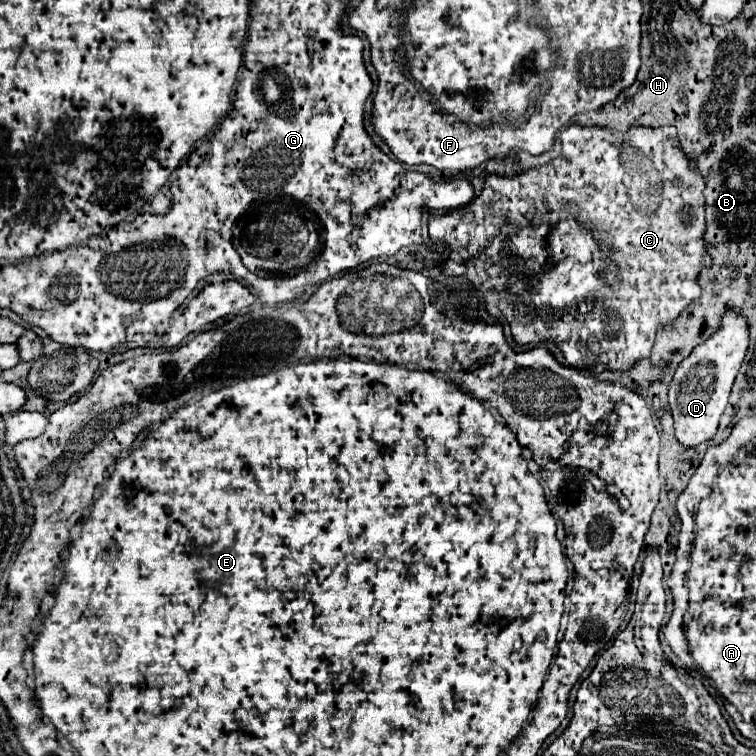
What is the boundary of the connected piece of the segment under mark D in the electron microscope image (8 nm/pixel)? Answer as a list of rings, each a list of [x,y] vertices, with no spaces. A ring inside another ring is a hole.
[[[726,308],[716,332],[710,334],[702,344],[698,344],[692,354],[676,368],[668,396],[674,416],[676,438],[684,446],[698,446],[702,442],[708,442],[716,434],[718,420],[728,404],[730,388],[740,370],[748,344],[750,332],[746,316],[736,308]]]

